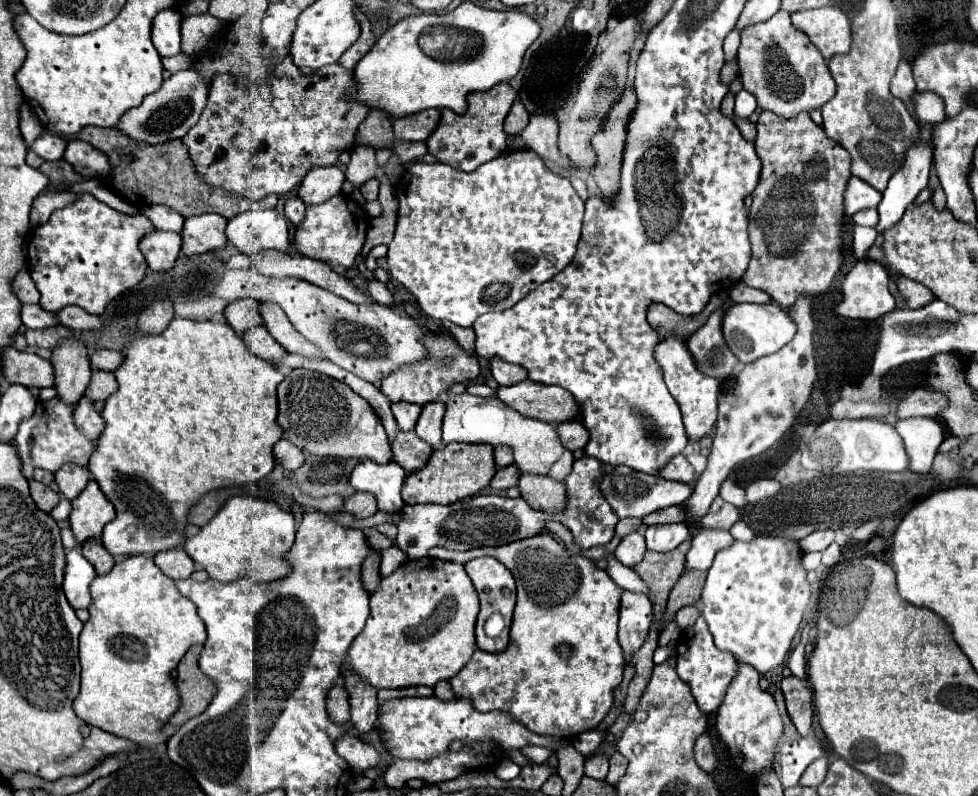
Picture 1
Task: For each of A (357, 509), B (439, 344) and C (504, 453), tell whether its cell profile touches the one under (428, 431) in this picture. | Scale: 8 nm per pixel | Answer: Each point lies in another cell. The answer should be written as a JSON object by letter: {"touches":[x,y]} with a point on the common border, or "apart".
{"A":"apart","B":{"touches":[431,400]},"C":"apart"}

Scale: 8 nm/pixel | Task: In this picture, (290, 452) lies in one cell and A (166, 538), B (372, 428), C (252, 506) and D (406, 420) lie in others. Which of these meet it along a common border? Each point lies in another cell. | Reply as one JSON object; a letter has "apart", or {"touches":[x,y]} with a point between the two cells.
{"A":{"touches":[272,450]},"B":{"touches":[294,444]},"C":"apart","D":"apart"}

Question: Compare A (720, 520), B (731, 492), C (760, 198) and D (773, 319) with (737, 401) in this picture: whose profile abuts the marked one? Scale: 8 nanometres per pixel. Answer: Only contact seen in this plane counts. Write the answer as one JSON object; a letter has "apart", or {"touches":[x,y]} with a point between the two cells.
{"A":{"touches":[708,507]},"B":{"touches":[721,484]},"C":{"touches":[799,296]},"D":{"touches":[781,346]}}

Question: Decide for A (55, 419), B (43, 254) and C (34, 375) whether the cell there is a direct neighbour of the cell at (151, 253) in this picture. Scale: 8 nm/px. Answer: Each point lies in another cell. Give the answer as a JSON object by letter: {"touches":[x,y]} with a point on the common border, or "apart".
{"A":"apart","B":{"touches":[140,249]},"C":"apart"}

